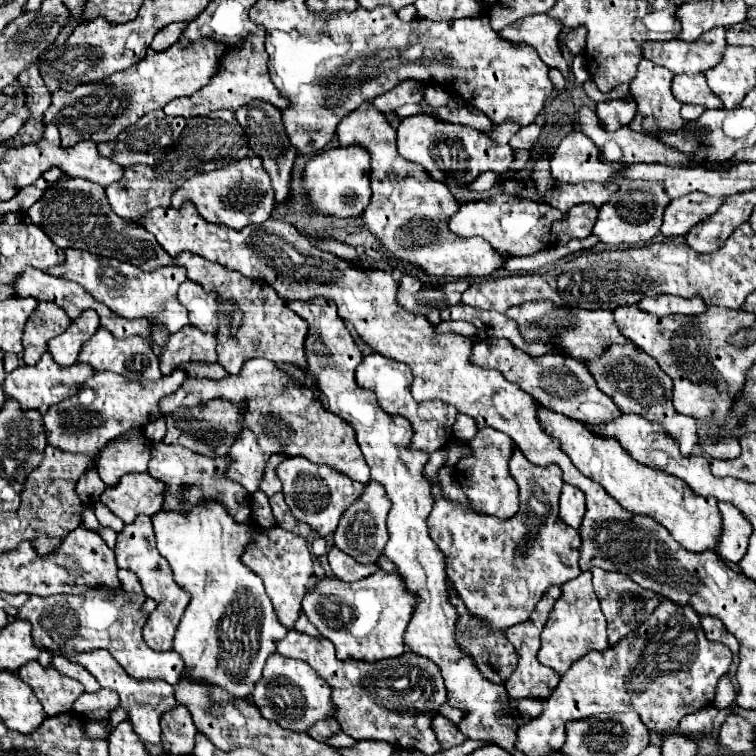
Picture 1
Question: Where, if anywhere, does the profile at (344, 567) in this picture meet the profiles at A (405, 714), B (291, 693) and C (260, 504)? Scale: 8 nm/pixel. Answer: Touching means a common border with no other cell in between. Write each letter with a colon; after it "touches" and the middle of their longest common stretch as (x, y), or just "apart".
A: apart
B: apart
C: apart

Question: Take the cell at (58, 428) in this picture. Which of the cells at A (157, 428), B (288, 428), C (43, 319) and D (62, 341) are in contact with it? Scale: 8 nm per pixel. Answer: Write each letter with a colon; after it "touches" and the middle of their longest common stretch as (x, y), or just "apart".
A: touches (152, 420)
B: touches (169, 394)
C: apart
D: apart

